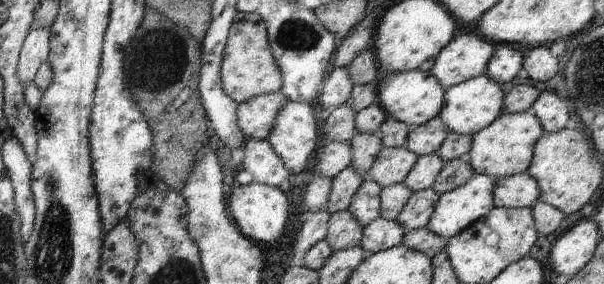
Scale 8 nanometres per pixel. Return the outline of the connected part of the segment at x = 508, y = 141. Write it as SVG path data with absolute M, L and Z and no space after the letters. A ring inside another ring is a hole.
M529 112L503 113L487 128L471 136L472 144L466 160L476 175L507 178L526 173L530 168L535 144L546 135L540 121Z

